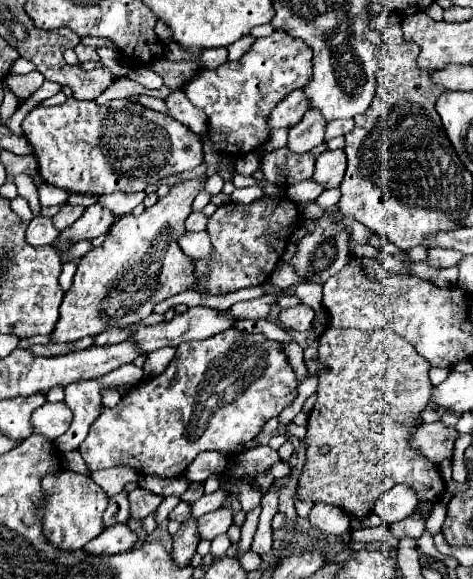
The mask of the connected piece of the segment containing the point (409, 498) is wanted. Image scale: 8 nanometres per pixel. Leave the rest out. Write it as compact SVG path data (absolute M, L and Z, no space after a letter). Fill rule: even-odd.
M394 485L390 491L380 495L380 499L376 501L374 513L380 515L382 521L392 525L392 523L402 521L408 515L412 515L416 505L418 505L418 495L416 495L416 491L412 487Z

